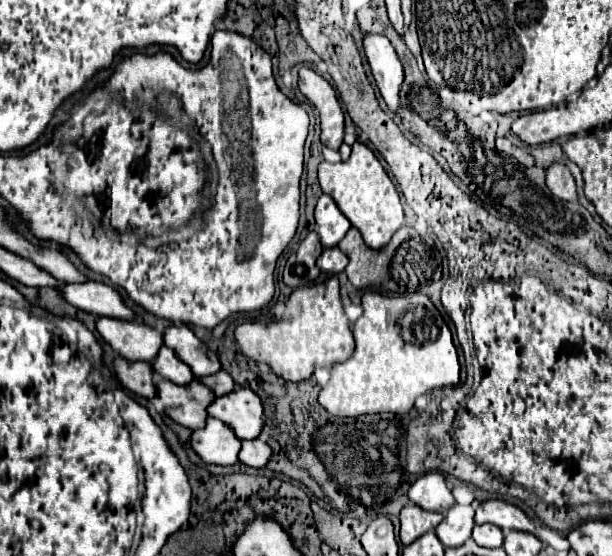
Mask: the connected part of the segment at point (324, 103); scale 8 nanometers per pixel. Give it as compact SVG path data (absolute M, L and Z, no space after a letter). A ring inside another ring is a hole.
M302 68L298 88L320 112L320 142L338 150L344 140L344 114L332 86L314 70Z

